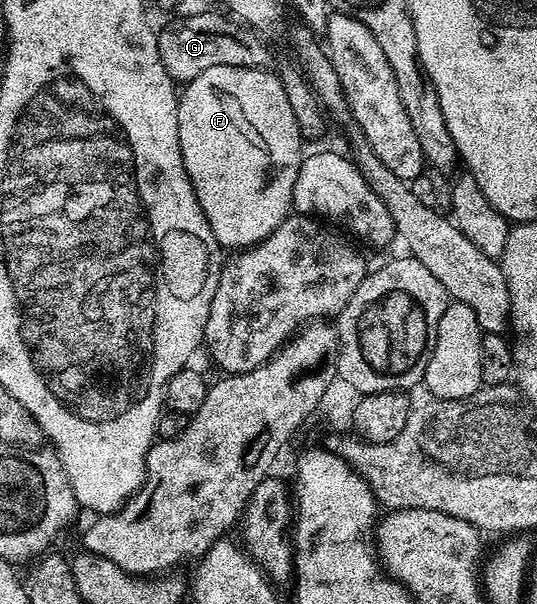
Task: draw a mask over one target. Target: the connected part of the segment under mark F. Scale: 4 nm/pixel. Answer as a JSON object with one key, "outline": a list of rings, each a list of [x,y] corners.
{"outline":[[[239,62],[210,66],[183,85],[176,105],[183,172],[194,186],[215,243],[229,244],[232,250],[265,240],[293,207],[292,191],[302,161],[302,124],[295,118],[279,75],[268,71],[244,68]]]}

